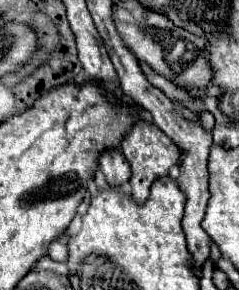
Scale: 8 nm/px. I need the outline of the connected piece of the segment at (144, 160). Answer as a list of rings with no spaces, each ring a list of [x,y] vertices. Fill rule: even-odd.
[[[139,119],[139,123],[135,127],[131,127],[131,131],[127,131],[127,135],[123,137],[123,143],[121,143],[121,151],[131,165],[129,185],[131,185],[131,195],[137,203],[145,203],[145,199],[149,197],[151,183],[157,177],[167,175],[169,167],[177,165],[179,155],[181,155],[177,145],[163,131],[159,131],[159,127],[155,127],[153,123],[147,123],[143,119]]]

